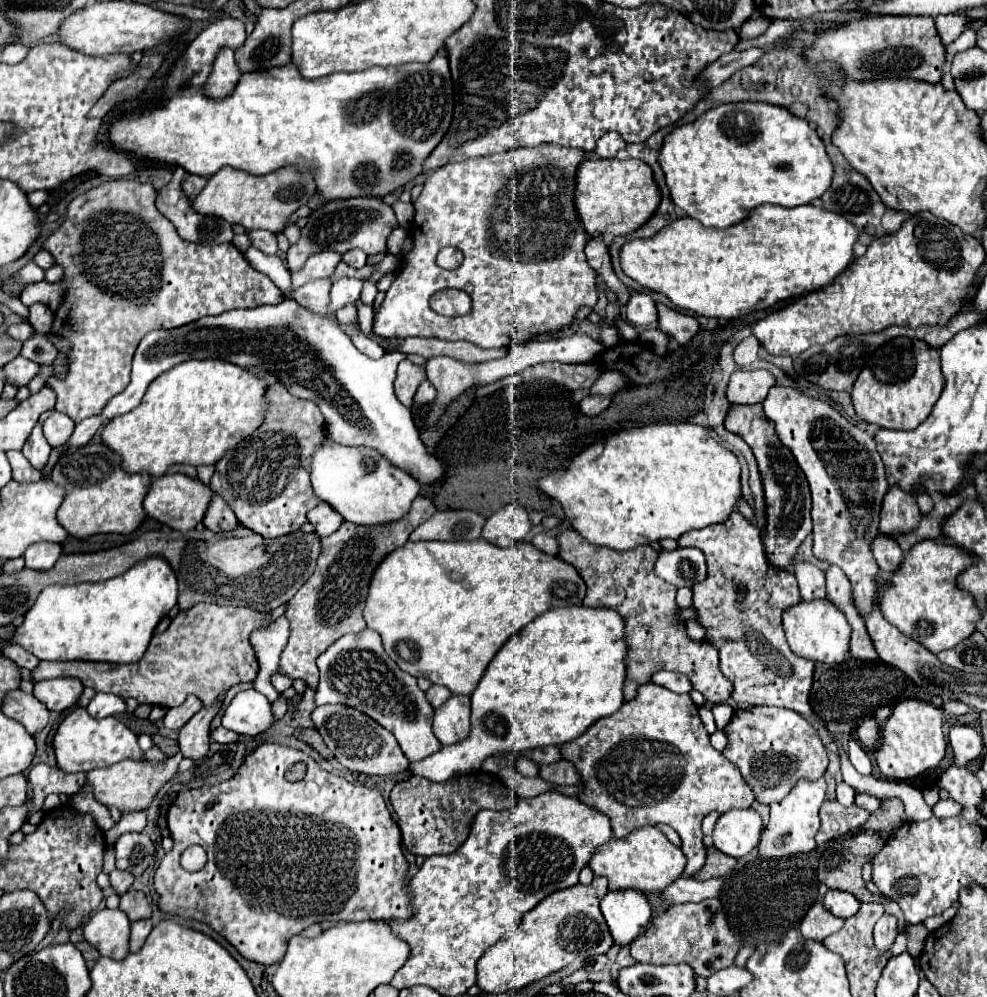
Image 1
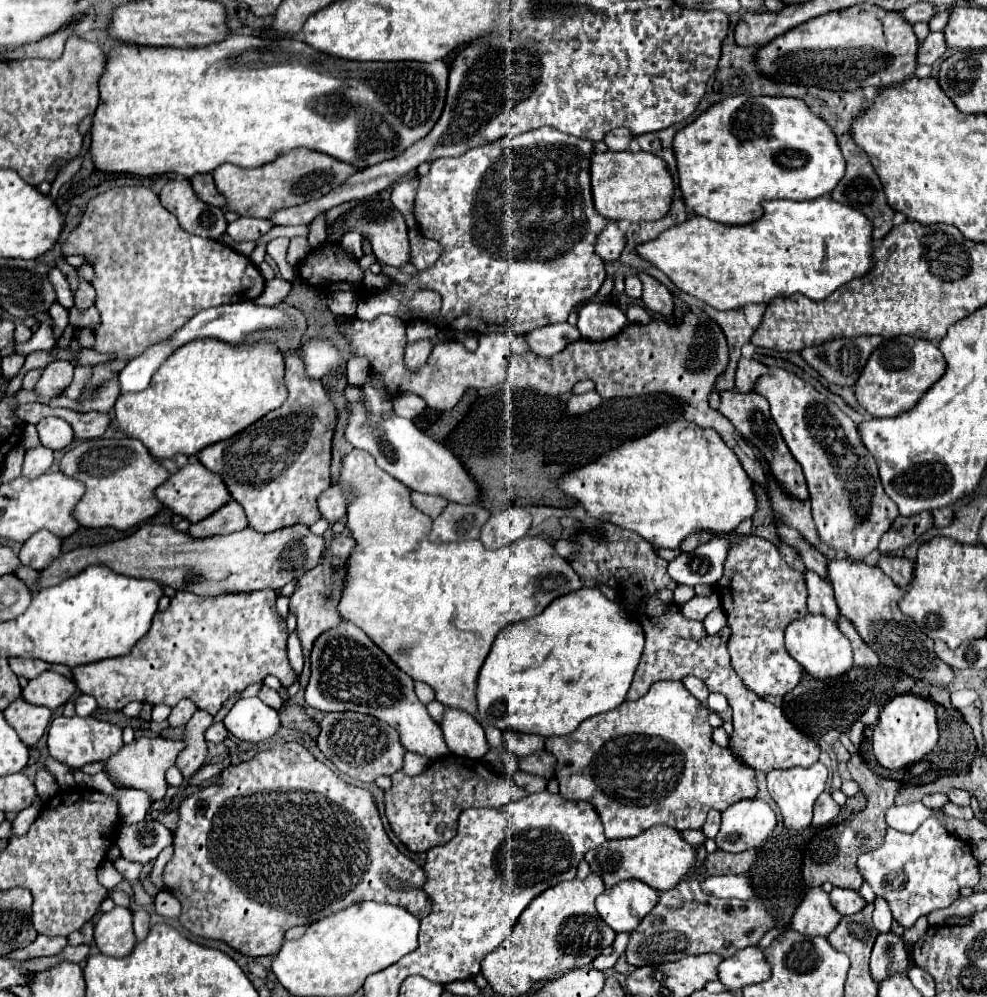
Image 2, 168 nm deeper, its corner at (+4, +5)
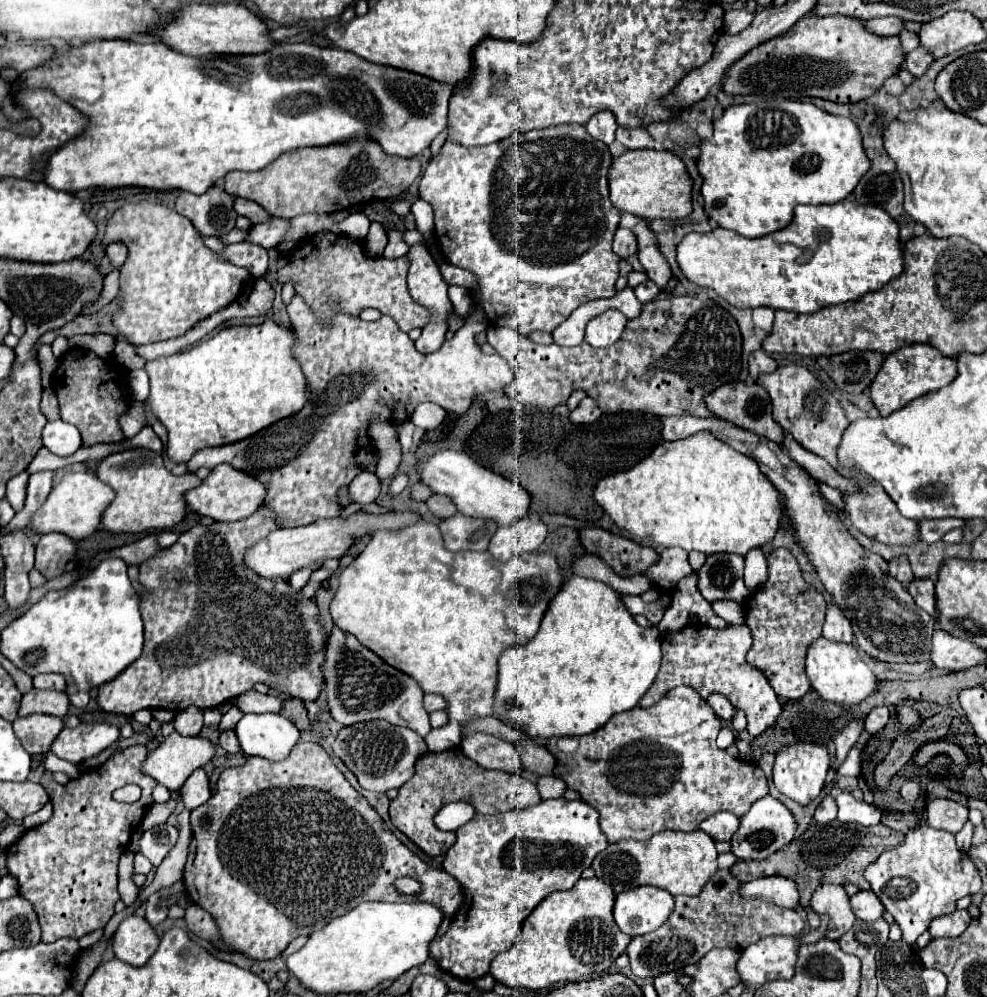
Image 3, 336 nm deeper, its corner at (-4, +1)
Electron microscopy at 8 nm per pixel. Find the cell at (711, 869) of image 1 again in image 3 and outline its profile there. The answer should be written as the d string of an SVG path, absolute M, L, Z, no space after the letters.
M812 823L800 837L796 837L788 849L780 849L778 853L772 853L766 859L760 861L736 861L730 869L732 877L740 883L758 879L758 877L770 877L770 875L784 875L792 881L796 881L800 891L800 903L808 907L808 901L814 893L814 889L822 883L854 883L858 889L868 889L868 881L864 879L864 869L878 859L878 855L886 849L892 849L894 845L900 845L904 841L904 835L898 831L892 831L884 825L874 827L856 827L856 825L844 825L844 823L828 823L818 825Z

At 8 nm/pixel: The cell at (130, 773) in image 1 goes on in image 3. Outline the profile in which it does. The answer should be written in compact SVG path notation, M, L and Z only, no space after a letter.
M176 731L170 733L164 743L148 751L142 771L154 777L156 783L164 785L168 791L178 791L188 775L206 765L214 755L214 747L202 737L182 737Z

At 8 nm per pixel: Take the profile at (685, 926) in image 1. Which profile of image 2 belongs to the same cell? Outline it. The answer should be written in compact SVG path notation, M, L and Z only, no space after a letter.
M700 869L698 875L680 881L674 889L660 895L660 903L630 933L630 941L626 947L626 961L630 965L658 965L702 953L732 957L738 949L756 945L764 937L764 933L776 925L776 921L760 901L718 899L706 895L700 889L700 883L704 879L706 873L704 869Z

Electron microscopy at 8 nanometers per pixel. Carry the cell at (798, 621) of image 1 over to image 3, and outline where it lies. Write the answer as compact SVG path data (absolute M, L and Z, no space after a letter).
M820 637L814 643L810 643L806 651L806 675L822 699L838 703L842 707L852 707L866 699L878 683L876 675L852 643L826 641L826 637Z

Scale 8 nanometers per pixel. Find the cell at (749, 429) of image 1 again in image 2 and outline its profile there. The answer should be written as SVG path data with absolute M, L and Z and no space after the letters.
M730 389L730 391L722 391L720 395L720 407L718 411L728 417L732 421L732 425L738 429L738 433L750 441L754 447L760 449L760 453L766 457L766 461L770 463L770 469L774 473L774 477L780 481L780 485L794 497L798 499L808 499L808 485L806 485L806 479L804 479L804 473L802 473L802 467L794 461L792 453L788 451L774 419L770 417L770 409L768 409L768 401L756 393L756 391L750 391L750 393L738 393L736 389Z

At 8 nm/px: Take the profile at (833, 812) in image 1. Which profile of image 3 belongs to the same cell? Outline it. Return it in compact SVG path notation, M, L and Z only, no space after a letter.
M826 797L826 799L822 799L822 803L818 805L818 809L816 809L816 813L814 813L814 819L816 819L818 823L830 823L830 821L836 819L836 813L838 813L838 805L836 805L834 797Z

